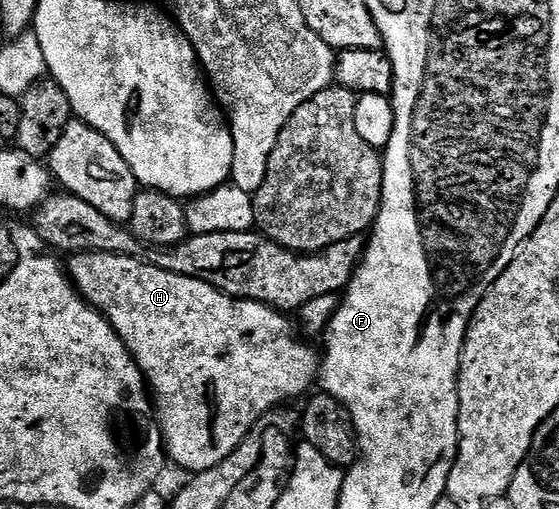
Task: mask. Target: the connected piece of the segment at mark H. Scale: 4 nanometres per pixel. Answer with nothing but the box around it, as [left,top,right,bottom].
[66,253,321,475]

